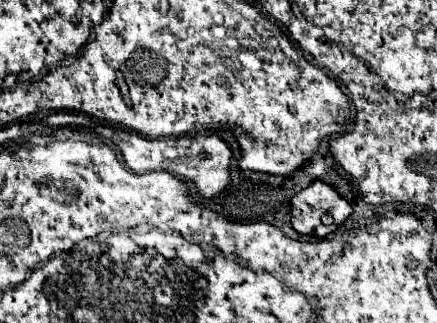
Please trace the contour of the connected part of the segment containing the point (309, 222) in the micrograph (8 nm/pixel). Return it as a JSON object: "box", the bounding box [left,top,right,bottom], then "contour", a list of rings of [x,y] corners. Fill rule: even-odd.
{"box":[292,180,352,236],"contour":[[[322,180],[312,182],[308,188],[292,198],[292,228],[300,234],[328,236],[344,220],[352,216],[352,206],[338,194],[338,190]],[[322,214],[332,216],[332,224],[322,224]]]}

